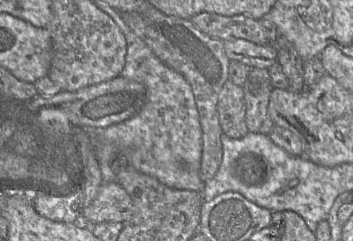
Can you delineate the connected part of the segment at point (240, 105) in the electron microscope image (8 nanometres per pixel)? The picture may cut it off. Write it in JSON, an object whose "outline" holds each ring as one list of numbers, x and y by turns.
{"outline":[[230,79,218,95,217,111,223,134,229,138,240,139,249,132,245,120,243,87,235,85]]}

